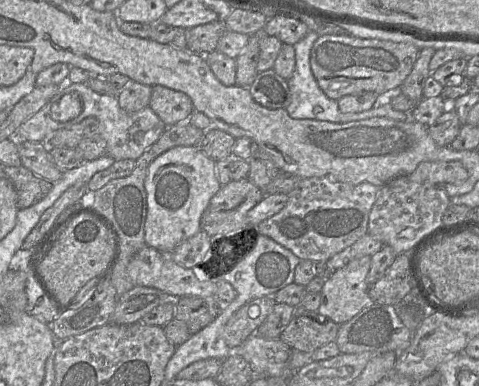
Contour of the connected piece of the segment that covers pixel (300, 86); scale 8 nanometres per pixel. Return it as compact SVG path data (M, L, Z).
M309 31L307 35L299 42L293 45L295 50L295 70L290 79L288 79L291 93L291 102L286 107L286 111L293 119L313 119L320 121L329 121L332 123L347 123L357 120L363 120L373 117L387 117L399 121L409 121L410 115L407 112L395 110L390 103L382 104L378 107L372 107L369 110L357 113L342 113L338 107L338 101L330 99L319 87L310 67L310 51L319 35L316 32Z

